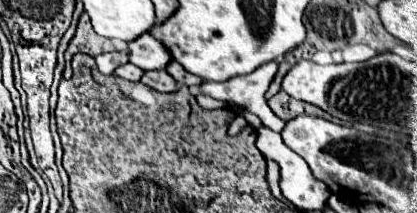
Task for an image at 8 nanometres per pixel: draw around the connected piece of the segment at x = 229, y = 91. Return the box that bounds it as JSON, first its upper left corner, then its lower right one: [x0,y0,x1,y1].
[201,60,285,132]

